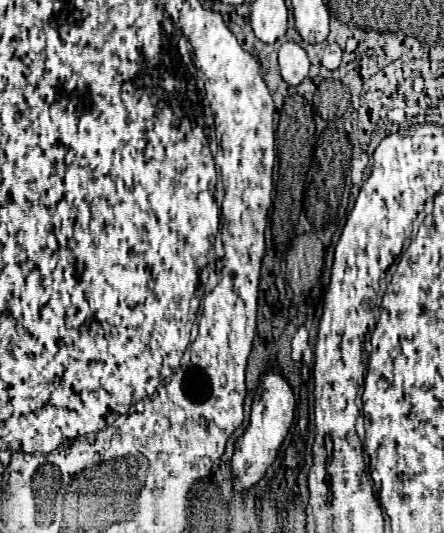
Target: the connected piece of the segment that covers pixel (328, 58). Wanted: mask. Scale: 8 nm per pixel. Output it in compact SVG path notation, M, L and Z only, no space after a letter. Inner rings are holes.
M331 43L327 45L327 49L323 51L323 59L321 59L321 65L327 67L329 71L335 71L341 63L341 47L337 43Z

